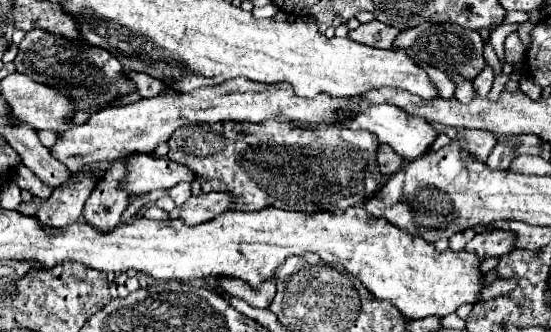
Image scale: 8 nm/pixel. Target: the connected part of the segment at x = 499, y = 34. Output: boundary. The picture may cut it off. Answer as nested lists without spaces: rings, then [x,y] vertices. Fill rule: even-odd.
[[[501,24],[501,26],[497,26],[497,28],[491,32],[491,38],[489,38],[489,42],[493,44],[493,48],[495,48],[495,52],[497,52],[497,56],[499,56],[499,60],[501,60],[501,62],[505,62],[503,40],[505,40],[505,36],[507,36],[507,34],[515,32],[517,28],[519,28],[519,24]]]

